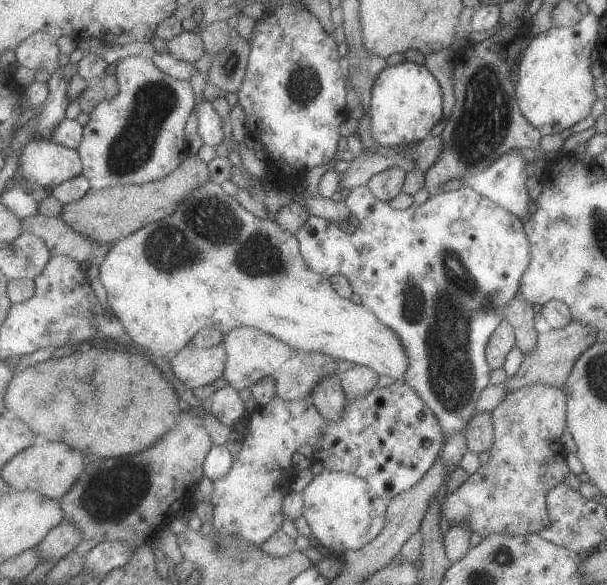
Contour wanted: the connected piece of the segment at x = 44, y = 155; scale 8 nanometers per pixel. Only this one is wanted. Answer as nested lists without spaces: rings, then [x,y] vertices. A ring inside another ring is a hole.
[[[34,137],[24,148],[19,158],[18,168],[23,173],[24,180],[29,181],[34,188],[44,186],[44,188],[54,190],[57,186],[82,175],[85,164],[79,150],[56,144],[48,138]]]

